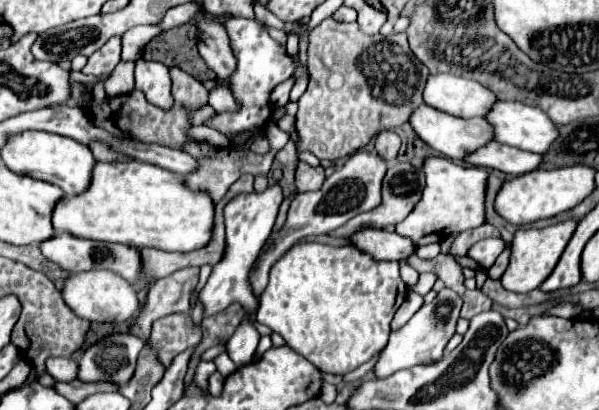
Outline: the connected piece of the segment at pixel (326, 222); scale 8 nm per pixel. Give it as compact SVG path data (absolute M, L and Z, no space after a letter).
M357 151L341 167L337 167L331 177L325 179L325 183L319 191L297 193L297 197L293 199L293 203L289 207L283 229L277 235L273 235L273 245L261 257L257 273L251 273L251 285L253 285L255 295L263 293L271 265L279 257L283 257L283 253L287 253L297 241L301 241L309 235L325 235L325 233L341 227L355 215L377 207L381 203L381 181L385 177L385 171L387 171L387 161L383 161L383 157L369 153L369 151Z

